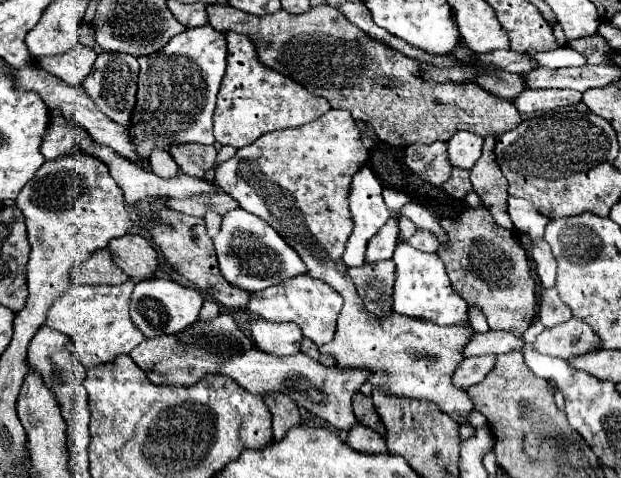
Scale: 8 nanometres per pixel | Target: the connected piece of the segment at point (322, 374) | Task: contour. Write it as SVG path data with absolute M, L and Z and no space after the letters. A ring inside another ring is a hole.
M219 314L211 320L197 320L195 324L191 324L191 328L185 328L175 336L145 338L139 346L131 350L129 356L153 384L191 386L197 384L201 376L223 374L231 380L237 380L237 384L251 394L287 394L297 406L317 414L319 418L341 430L351 430L357 424L351 410L351 396L369 378L369 372L365 370L341 370L337 366L325 368L305 354L281 358L259 352L255 350L251 340L237 328L233 316L229 314Z

